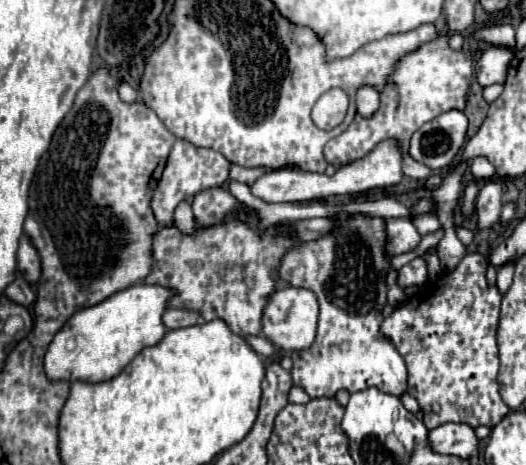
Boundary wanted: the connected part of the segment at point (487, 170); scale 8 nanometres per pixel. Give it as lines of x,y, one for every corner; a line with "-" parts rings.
478,156
478,158
474,158
470,162
470,172
472,172
474,180
480,182
480,184
494,178
494,166
486,158
482,158
482,156

